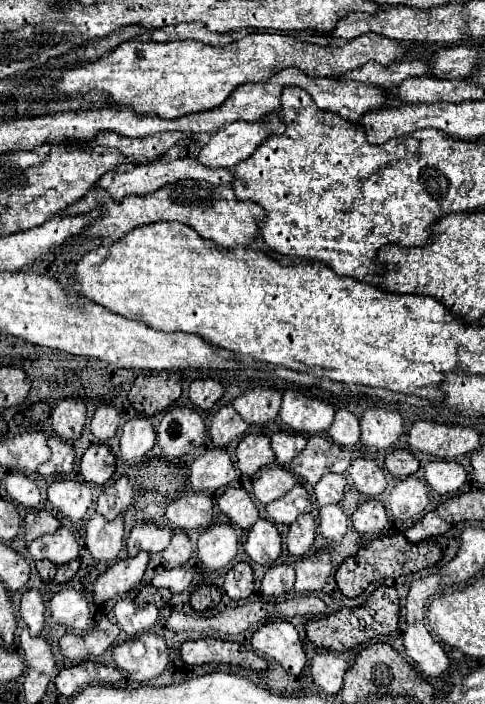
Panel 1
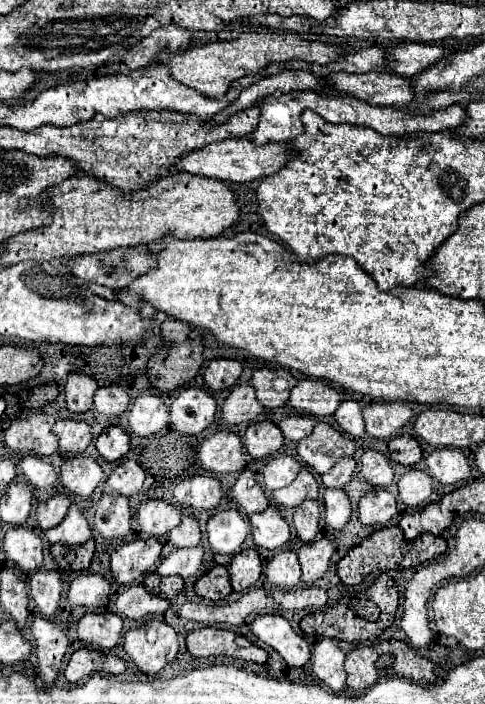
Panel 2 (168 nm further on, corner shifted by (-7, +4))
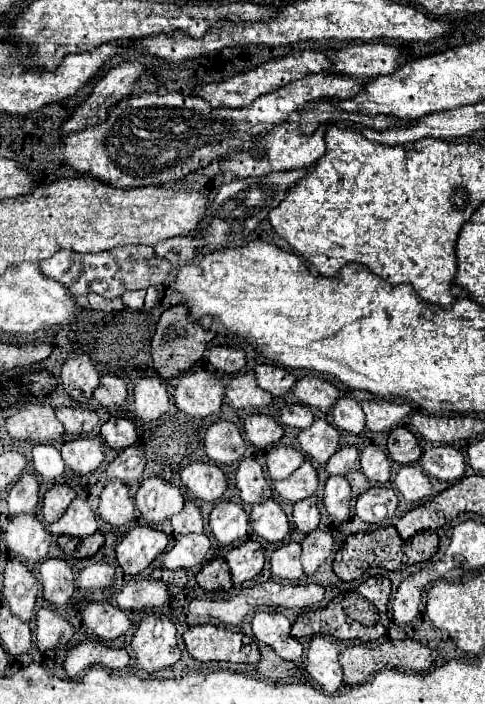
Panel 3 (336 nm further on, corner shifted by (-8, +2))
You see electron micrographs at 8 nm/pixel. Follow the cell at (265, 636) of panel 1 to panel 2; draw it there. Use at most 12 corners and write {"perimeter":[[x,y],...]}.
{"perimeter":[[257,616],[251,630],[289,666],[309,660],[309,644],[283,616]]}

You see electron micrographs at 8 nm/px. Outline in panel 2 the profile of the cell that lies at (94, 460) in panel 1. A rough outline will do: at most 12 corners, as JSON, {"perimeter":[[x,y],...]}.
{"perimeter":[[109,426],[95,446],[107,462],[121,460],[129,450],[123,428]]}

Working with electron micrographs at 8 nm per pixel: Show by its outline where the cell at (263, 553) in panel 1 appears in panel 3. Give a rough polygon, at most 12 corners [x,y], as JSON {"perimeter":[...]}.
{"perimeter":[[272,498],[252,506],[254,532],[270,544],[290,532],[284,510]]}

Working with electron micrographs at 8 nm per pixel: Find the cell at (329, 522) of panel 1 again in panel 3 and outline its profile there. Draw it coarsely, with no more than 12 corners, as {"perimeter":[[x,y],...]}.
{"perimeter":[[330,476],[324,508],[336,522],[350,516],[350,484]]}

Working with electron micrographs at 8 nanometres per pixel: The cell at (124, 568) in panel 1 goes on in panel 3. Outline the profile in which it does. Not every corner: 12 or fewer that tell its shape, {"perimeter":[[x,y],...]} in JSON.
{"perimeter":[[132,528],[116,546],[124,574],[136,576],[164,552],[168,536]]}

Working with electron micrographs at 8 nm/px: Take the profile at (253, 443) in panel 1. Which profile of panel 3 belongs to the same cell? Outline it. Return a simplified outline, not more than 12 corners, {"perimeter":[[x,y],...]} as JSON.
{"perimeter":[[248,416],[248,442],[270,448],[284,434],[270,416]]}

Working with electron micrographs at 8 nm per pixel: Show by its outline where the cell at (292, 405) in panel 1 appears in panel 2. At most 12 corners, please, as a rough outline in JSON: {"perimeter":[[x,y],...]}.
{"perimeter":[[321,380],[297,382],[289,404],[297,412],[331,416],[341,396]]}

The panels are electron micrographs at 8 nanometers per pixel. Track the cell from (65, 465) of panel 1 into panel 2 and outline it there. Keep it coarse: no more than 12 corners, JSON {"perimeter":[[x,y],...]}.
{"perimeter":[[61,418],[53,432],[61,454],[81,454],[91,442],[91,426]]}

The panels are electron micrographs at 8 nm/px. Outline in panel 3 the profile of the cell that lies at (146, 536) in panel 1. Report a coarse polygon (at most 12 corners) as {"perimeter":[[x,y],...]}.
{"perimeter":[[160,478],[142,480],[134,498],[148,524],[184,508],[184,494]]}

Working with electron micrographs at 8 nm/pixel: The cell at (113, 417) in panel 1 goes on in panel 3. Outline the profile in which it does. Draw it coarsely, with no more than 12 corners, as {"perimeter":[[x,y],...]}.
{"perimeter":[[102,376],[94,398],[102,406],[122,406],[126,382]]}

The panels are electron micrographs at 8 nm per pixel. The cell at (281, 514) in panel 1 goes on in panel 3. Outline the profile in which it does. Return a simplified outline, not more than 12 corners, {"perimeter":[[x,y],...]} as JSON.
{"perimeter":[[304,462],[274,488],[292,504],[318,490],[316,470]]}

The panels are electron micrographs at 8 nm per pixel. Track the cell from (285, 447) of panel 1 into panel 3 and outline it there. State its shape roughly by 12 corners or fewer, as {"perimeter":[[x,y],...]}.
{"perimeter":[[288,404],[280,412],[284,426],[304,430],[314,414],[304,404]]}

